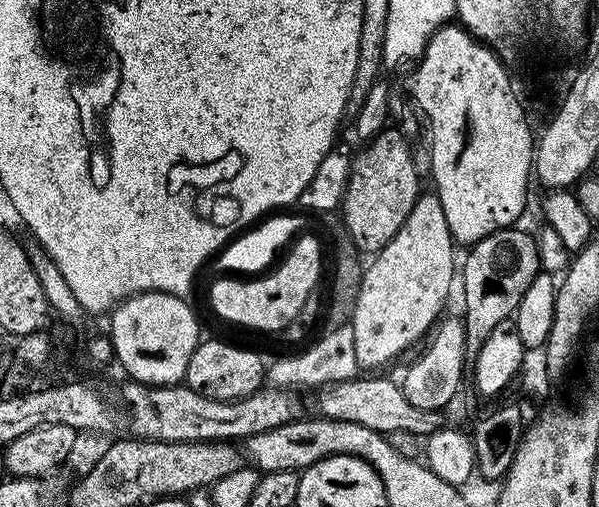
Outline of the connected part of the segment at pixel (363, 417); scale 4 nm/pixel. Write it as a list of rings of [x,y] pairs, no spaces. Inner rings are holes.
[[[359,375],[348,381],[339,381],[320,388],[319,409],[329,419],[345,419],[349,423],[361,423],[361,427],[373,427],[384,435],[393,431],[409,431],[420,439],[426,439],[441,428],[440,414],[434,409],[413,407],[405,399],[402,388],[383,375]]]

